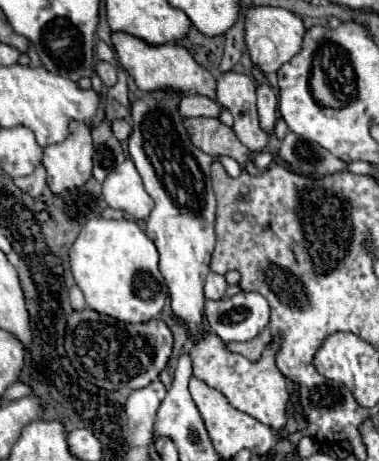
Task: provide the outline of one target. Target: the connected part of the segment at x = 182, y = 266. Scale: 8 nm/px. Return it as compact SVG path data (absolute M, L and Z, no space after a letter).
M165 88L165 90L153 90L145 98L137 98L131 102L133 132L129 136L129 154L143 178L145 190L155 200L155 208L151 210L151 214L147 218L147 236L157 246L159 270L169 286L171 308L183 322L187 322L191 334L199 334L201 320L203 320L203 304L205 304L203 282L205 282L205 276L209 274L209 262L211 262L211 254L215 248L215 230L213 230L213 226L215 226L215 194L211 188L211 164L219 160L227 170L235 170L235 168L239 168L239 164L235 160L231 160L229 156L209 156L191 144L189 134L183 126L183 118L179 114L179 100L181 98L183 98L183 94L179 94L177 90Z

